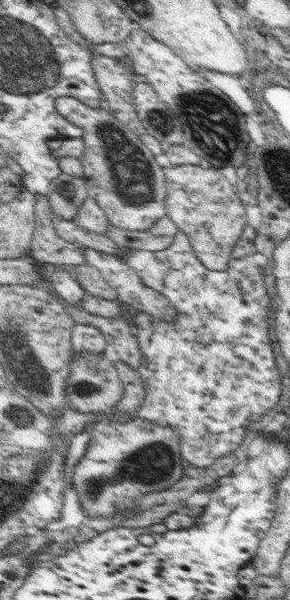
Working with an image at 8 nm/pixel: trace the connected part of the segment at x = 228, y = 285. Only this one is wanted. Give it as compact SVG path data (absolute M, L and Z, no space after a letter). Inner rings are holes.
M182 231L176 235L174 243L163 251L147 253L142 249L122 246L120 259L134 269L146 286L168 298L176 312L180 311L190 317L206 319L206 325L210 327L208 319L224 317L222 311L228 311L226 317L230 321L226 321L228 323L226 327L232 327L230 335L256 335L252 327L258 329L260 325L262 327L268 325L268 317L266 317L268 309L262 309L260 301L270 305L272 301L269 301L269 297L266 296L268 285L264 284L264 273L260 273L260 265L253 260L255 251L253 245L249 232L242 235L232 249L231 261L228 261L228 269L224 269L224 272L207 269L195 255L188 235ZM254 287L262 287L262 299Z

